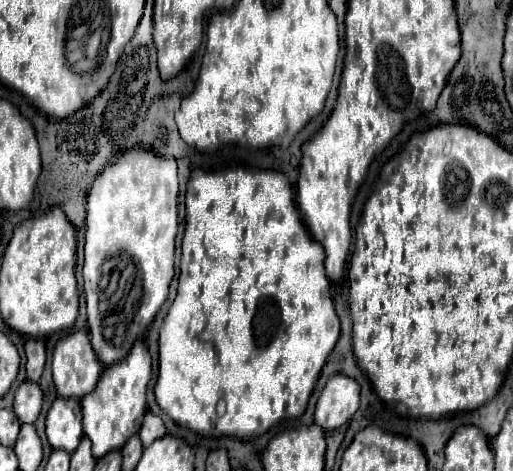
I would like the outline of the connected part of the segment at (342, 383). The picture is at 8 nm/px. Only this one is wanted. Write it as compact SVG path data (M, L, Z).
M333 375L315 409L315 423L325 431L333 431L347 423L359 409L359 385L351 377Z

